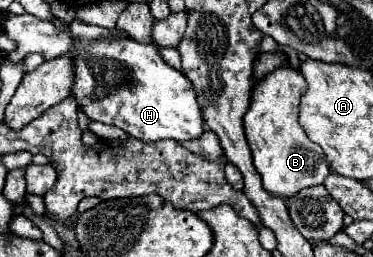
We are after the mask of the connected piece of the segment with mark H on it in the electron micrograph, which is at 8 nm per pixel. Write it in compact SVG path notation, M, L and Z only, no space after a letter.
M102 36L76 52L70 92L90 120L112 124L144 142L166 138L184 142L204 132L204 118L192 82L168 66L154 44L142 44L128 36L118 40Z

